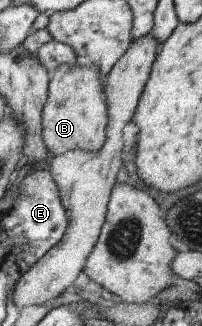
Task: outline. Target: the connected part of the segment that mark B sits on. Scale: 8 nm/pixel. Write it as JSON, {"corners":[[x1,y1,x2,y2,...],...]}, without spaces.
{"corners":[[77,66,69,69,58,67,48,78,46,100,40,113,40,140,52,157,63,155,67,150,96,152,105,139,107,119,104,83,98,79,96,66]]}

